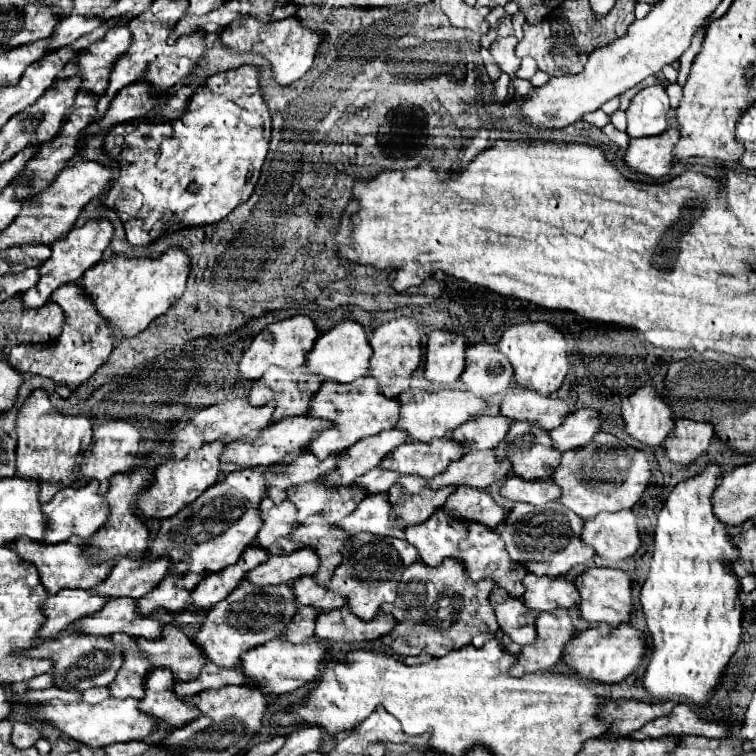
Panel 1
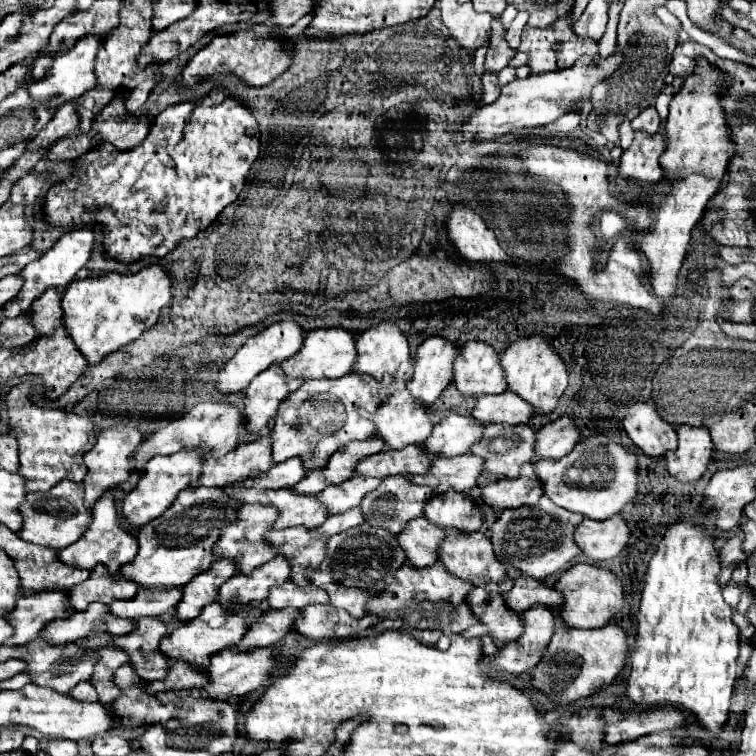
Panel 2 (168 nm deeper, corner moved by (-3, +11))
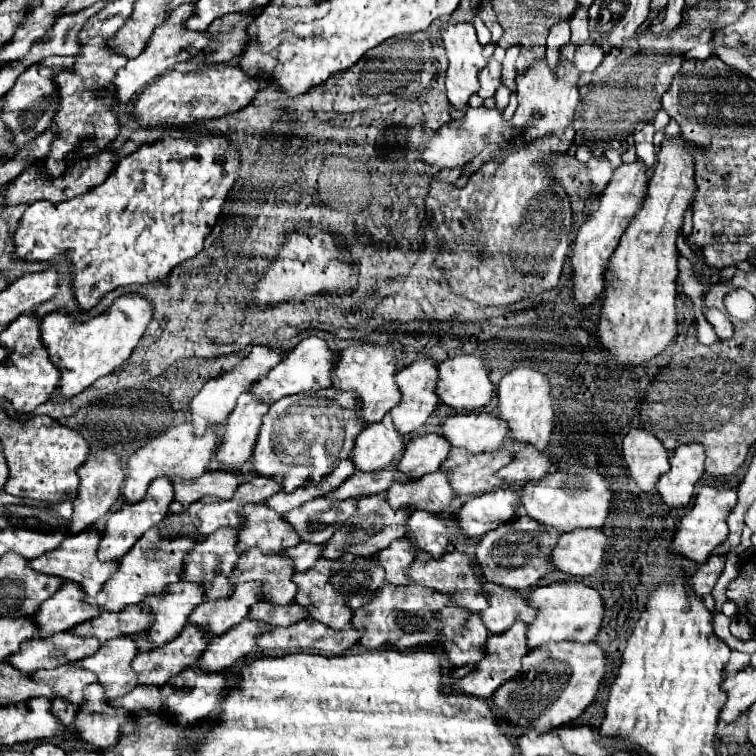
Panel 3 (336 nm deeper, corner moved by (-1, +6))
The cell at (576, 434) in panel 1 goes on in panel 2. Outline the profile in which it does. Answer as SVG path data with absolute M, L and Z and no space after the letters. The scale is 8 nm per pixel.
M563 416L545 426L541 426L535 434L535 456L533 464L539 460L557 460L569 454L579 442L581 432L573 426L573 420Z

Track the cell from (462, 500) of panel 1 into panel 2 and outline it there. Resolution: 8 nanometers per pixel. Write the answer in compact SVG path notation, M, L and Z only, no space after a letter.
M461 492L437 494L427 500L425 518L439 528L457 528L459 532L477 532L483 524L481 510Z

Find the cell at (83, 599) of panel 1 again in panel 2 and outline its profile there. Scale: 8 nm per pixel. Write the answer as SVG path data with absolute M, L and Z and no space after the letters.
M55 590L21 596L11 610L11 616L7 616L7 620L11 620L15 628L11 644L29 644L51 620L67 618L69 614L71 606L65 592Z

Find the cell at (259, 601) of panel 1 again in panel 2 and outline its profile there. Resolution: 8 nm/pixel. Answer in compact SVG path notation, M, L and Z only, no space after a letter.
M211 602L195 620L179 626L169 636L165 636L159 644L159 652L171 660L181 660L191 666L207 666L213 654L235 646L261 612L263 610L259 606L251 606L247 612L225 612L217 602Z

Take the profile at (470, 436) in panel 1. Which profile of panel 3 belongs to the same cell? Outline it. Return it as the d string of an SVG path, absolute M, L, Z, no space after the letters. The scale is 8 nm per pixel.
M425 433L409 439L405 455L399 459L397 469L407 473L411 479L423 477L425 473L437 471L449 455L451 443L439 433Z

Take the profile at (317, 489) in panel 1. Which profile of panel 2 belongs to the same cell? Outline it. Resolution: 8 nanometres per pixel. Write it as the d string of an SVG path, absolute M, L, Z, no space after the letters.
M269 490L271 506L279 510L273 530L305 526L307 530L317 528L327 518L325 506L315 496L295 494L293 490Z

